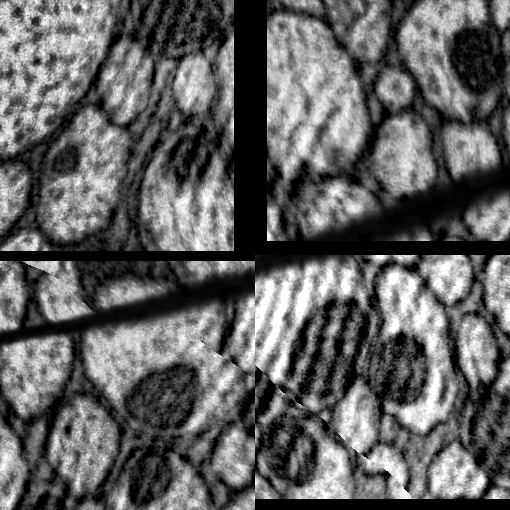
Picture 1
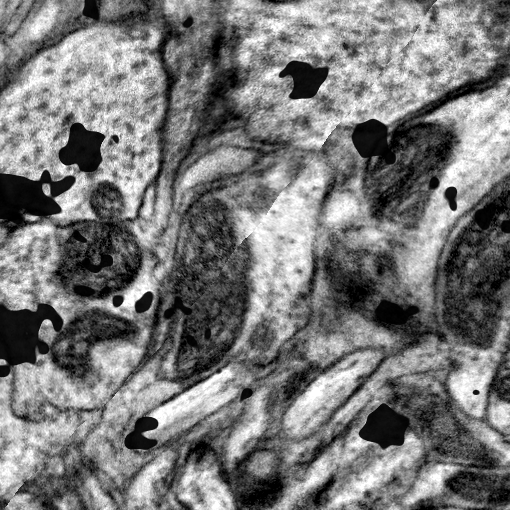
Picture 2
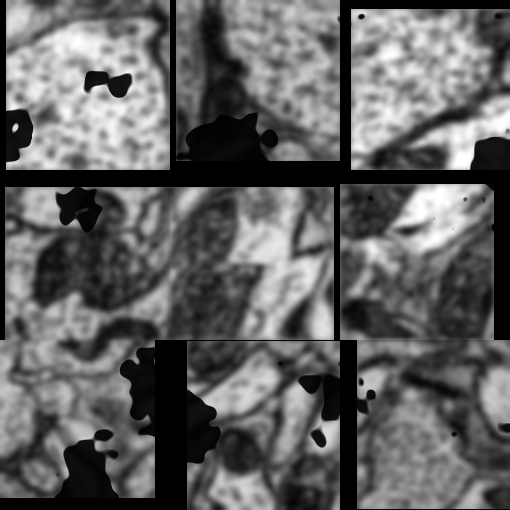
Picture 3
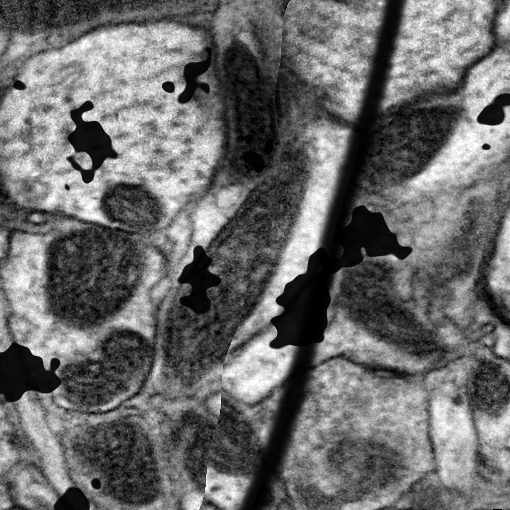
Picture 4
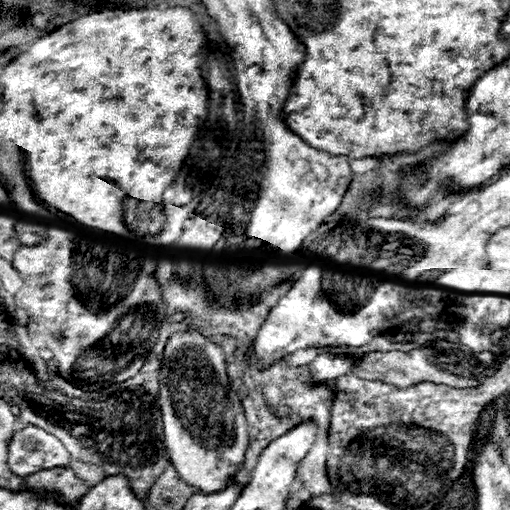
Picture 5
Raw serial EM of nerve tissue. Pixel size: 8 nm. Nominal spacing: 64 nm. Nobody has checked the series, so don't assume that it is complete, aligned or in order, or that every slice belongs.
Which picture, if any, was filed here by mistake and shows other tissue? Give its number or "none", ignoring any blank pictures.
1

